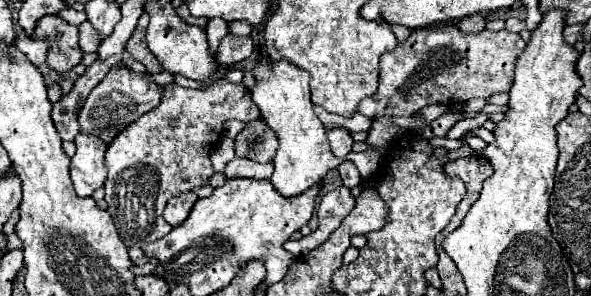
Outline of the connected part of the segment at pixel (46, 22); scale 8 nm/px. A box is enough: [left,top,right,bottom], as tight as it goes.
[34,16,82,74]

